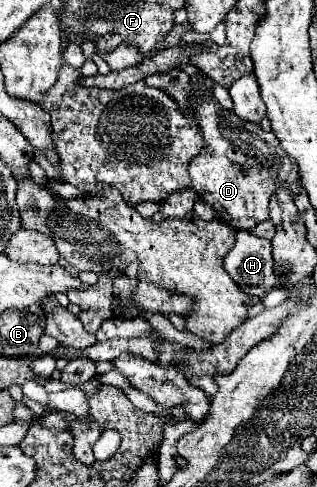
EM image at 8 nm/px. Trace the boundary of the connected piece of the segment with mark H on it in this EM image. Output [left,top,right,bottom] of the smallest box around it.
[225,230,277,296]

